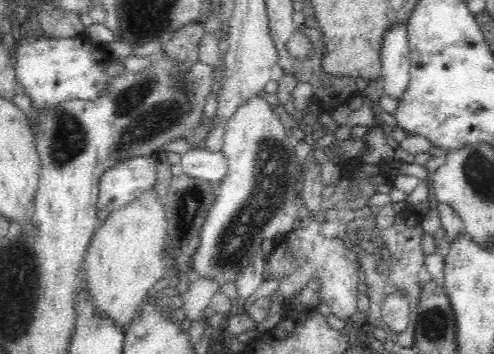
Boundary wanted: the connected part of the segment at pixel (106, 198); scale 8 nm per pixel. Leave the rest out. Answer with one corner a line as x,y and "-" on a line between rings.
131,156
103,170
99,180
97,219
101,225
117,209
151,192
158,179
157,156

